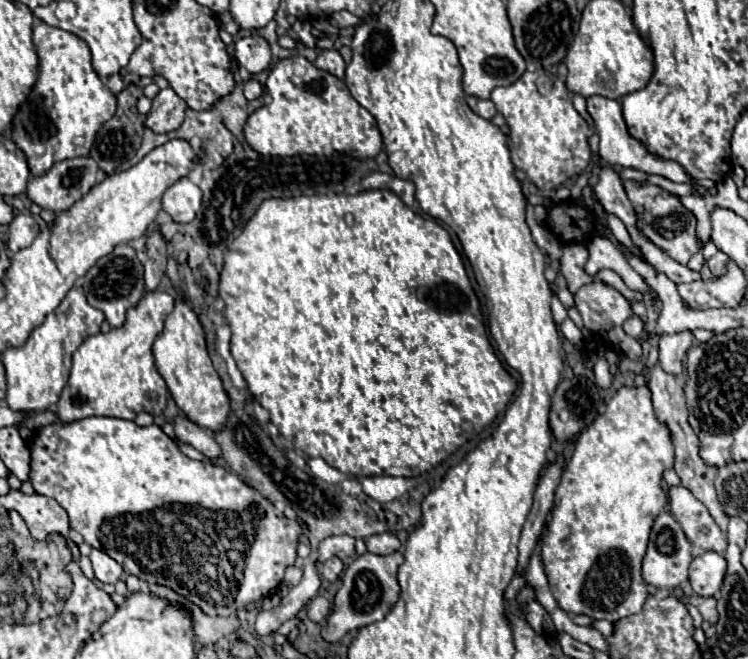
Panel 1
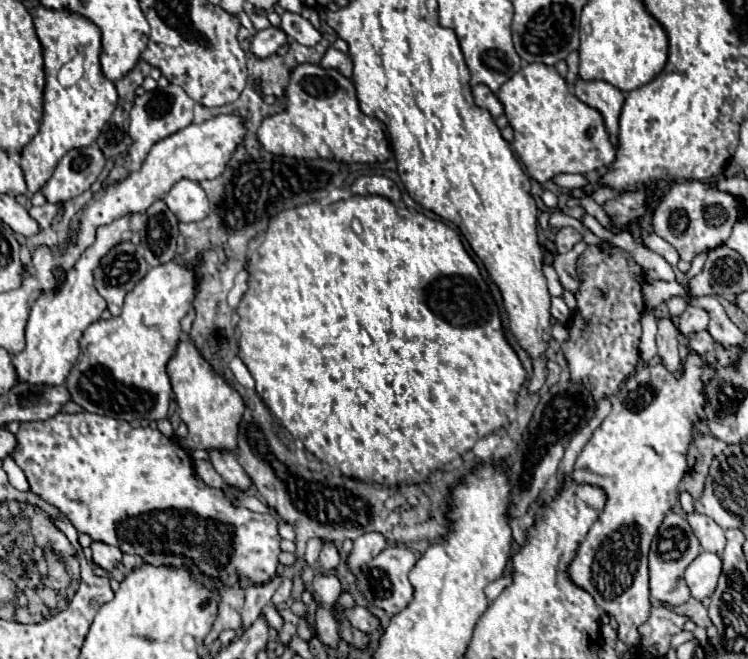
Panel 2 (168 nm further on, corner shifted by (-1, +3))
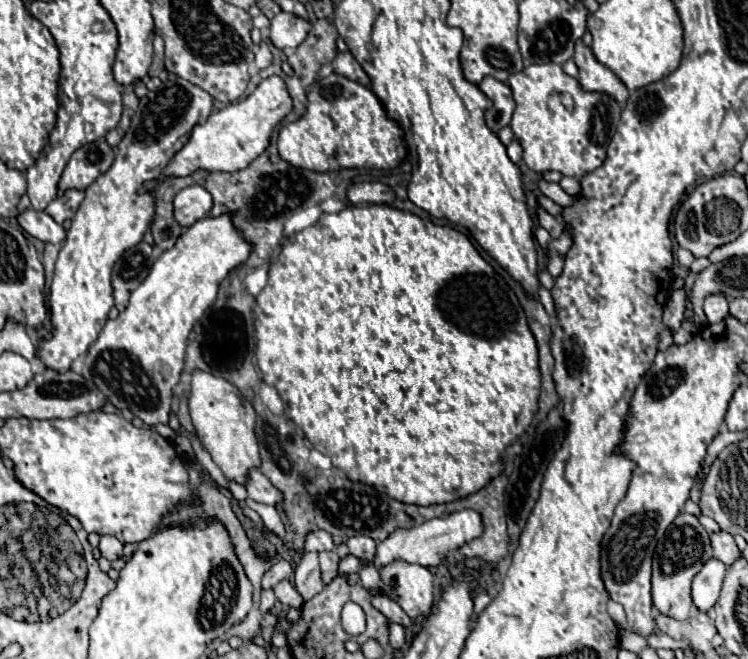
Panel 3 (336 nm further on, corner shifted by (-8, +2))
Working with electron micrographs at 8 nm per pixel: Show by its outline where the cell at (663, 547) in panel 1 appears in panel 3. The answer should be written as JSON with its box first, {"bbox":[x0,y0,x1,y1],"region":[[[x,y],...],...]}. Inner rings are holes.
{"bbox":[651,514,713,620],"region":[[[679,514],[669,526],[665,538],[657,544],[653,556],[653,580],[651,580],[651,596],[653,606],[675,620],[687,620],[691,614],[691,580],[703,568],[703,564],[713,556],[709,534],[701,526],[701,522],[691,514]]]}

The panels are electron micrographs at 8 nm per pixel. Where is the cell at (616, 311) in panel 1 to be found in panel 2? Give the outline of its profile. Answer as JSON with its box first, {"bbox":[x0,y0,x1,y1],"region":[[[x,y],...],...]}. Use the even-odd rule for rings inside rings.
{"bbox":[554,241,588,293],"region":[[[580,241],[570,253],[564,253],[564,255],[558,255],[554,253],[554,269],[562,281],[562,287],[570,293],[578,293],[578,287],[580,287],[580,279],[578,279],[578,273],[576,273],[576,259],[578,259],[578,251],[584,251],[588,245],[584,241]]]}

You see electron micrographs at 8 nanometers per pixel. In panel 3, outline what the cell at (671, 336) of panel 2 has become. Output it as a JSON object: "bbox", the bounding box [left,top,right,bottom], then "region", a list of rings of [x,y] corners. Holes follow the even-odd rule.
{"bbox":[663,288,687,330],"region":[[[677,288],[669,294],[669,300],[667,300],[665,312],[663,312],[663,322],[667,328],[677,330],[681,326],[681,320],[685,314],[685,302],[687,302],[687,290],[685,288]]]}

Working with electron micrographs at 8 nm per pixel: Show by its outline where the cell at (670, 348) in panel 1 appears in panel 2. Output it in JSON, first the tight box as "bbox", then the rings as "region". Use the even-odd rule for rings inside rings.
{"bbox":[678,307,708,335],"region":[[[688,307],[682,315],[680,315],[680,321],[678,321],[678,331],[682,335],[692,335],[696,331],[702,331],[708,327],[708,313],[704,309],[698,309],[698,307]]]}

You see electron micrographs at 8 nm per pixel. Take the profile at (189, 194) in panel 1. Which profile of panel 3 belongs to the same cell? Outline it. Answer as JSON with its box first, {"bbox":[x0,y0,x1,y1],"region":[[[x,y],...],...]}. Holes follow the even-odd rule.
{"bbox":[173,184,213,228],"region":[[[193,184],[177,192],[173,200],[173,216],[183,228],[187,228],[195,220],[203,218],[211,210],[211,206],[213,206],[211,194],[203,186]]]}

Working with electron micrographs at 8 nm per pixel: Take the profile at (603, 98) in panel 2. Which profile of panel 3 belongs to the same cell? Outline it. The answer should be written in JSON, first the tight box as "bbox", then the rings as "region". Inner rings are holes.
{"bbox":[573,40,629,104],"region":[[[577,40],[577,44],[575,44],[573,60],[579,68],[579,82],[585,90],[605,92],[605,94],[613,96],[617,102],[625,104],[625,100],[629,96],[625,84],[609,68],[605,68],[605,64],[601,64],[593,56],[591,48],[585,46],[581,40]]]}

